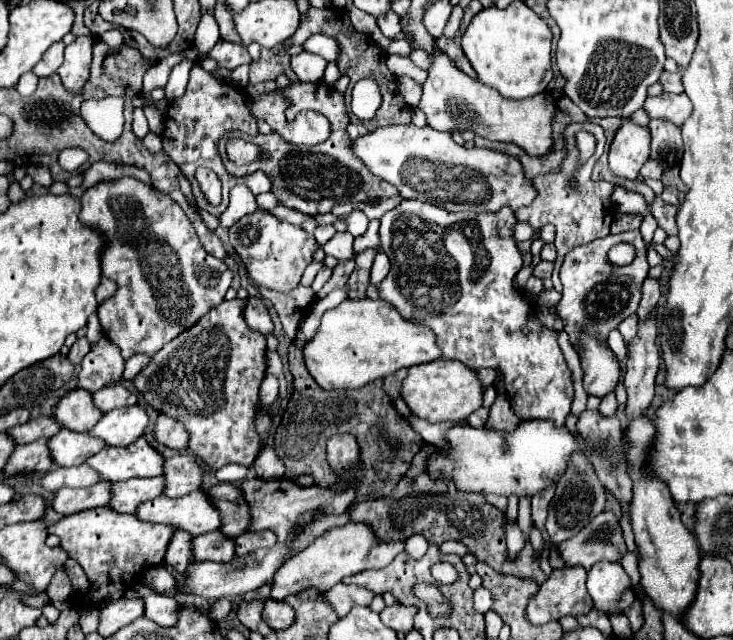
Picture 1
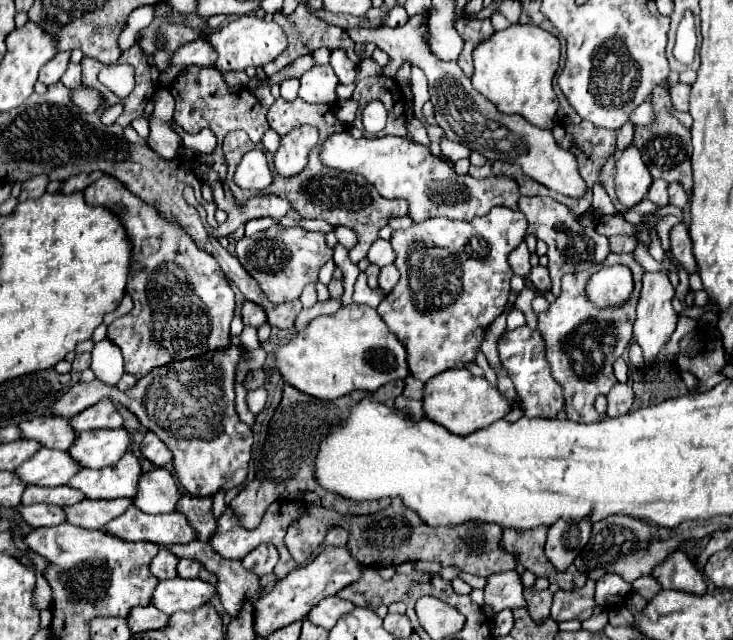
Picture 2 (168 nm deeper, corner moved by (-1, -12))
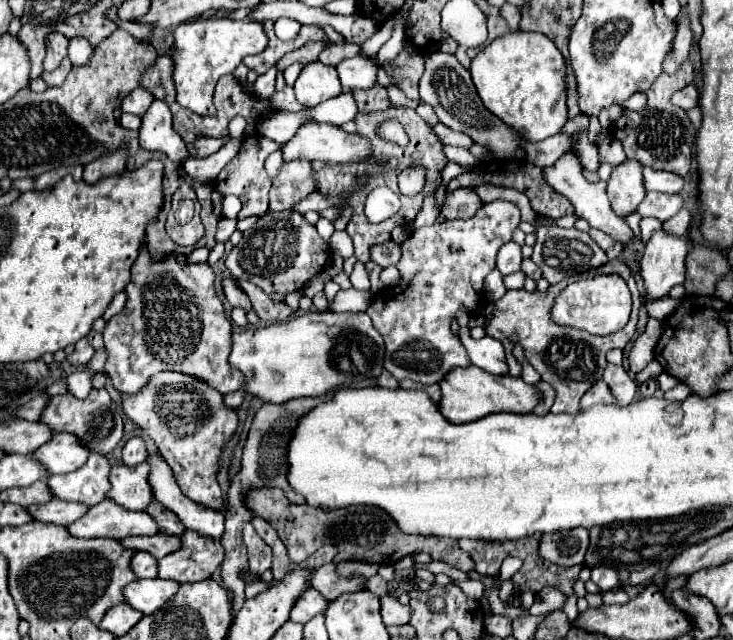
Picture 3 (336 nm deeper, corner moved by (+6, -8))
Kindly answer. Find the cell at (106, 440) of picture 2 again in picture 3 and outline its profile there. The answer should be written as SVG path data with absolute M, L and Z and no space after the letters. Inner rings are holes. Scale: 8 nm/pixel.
M53 434L47 444L33 452L33 458L47 470L47 474L67 474L85 464L89 452L77 442L73 434Z

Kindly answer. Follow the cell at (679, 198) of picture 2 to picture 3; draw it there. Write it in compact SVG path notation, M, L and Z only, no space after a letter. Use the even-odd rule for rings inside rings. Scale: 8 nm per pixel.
M643 168L643 184L653 192L677 194L683 188L683 178L673 172L657 172L653 168Z

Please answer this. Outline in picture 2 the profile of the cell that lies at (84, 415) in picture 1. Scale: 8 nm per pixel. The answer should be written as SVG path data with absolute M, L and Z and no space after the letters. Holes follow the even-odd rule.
M40 416L36 420L28 420L20 424L22 430L22 438L34 438L38 440L42 446L46 448L58 448L58 450L68 450L72 440L74 440L74 432L72 428L68 428L68 420L66 416Z

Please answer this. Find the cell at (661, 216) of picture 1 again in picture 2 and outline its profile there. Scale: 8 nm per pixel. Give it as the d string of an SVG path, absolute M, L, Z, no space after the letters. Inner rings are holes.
M678 222L670 230L670 252L674 254L676 260L680 260L684 264L684 268L688 272L696 270L696 260L692 256L692 242L688 236L688 226L684 222Z

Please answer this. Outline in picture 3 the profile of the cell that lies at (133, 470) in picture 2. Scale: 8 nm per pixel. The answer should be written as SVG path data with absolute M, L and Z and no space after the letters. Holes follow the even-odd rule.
M91 454L79 470L69 474L49 476L47 486L53 492L53 496L61 500L93 506L93 504L99 504L111 488L107 480L109 470L111 470L111 464L107 462L105 456Z

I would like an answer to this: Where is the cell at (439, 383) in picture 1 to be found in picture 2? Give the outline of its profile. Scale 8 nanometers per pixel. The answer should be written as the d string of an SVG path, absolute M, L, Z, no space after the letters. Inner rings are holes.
M462 368L462 370L444 370L440 374L436 374L432 380L424 382L422 388L422 410L424 410L424 418L442 424L446 430L450 430L452 434L470 434L474 430L480 430L484 426L490 426L492 422L504 418L512 404L502 398L502 394L492 388L486 378L478 378L472 376L470 370Z

